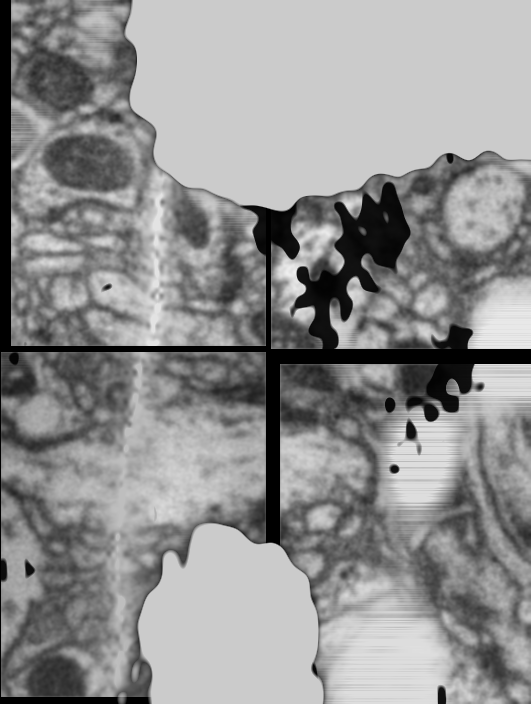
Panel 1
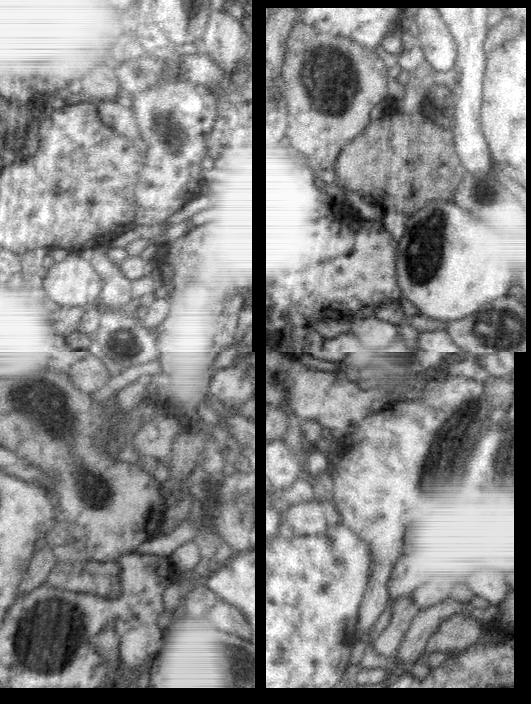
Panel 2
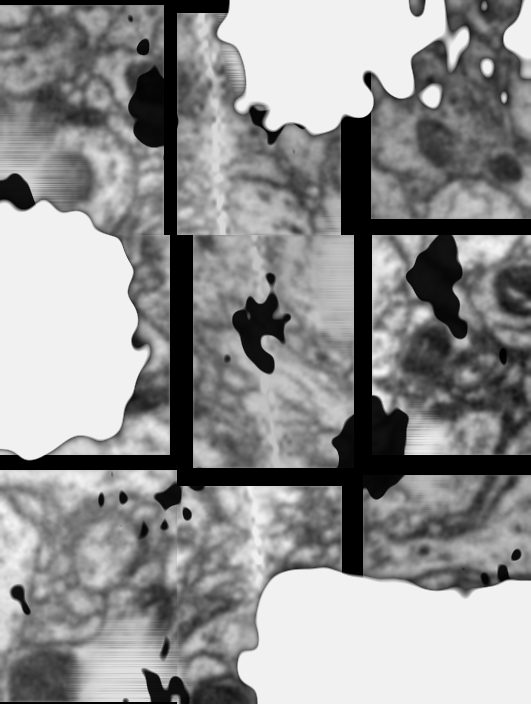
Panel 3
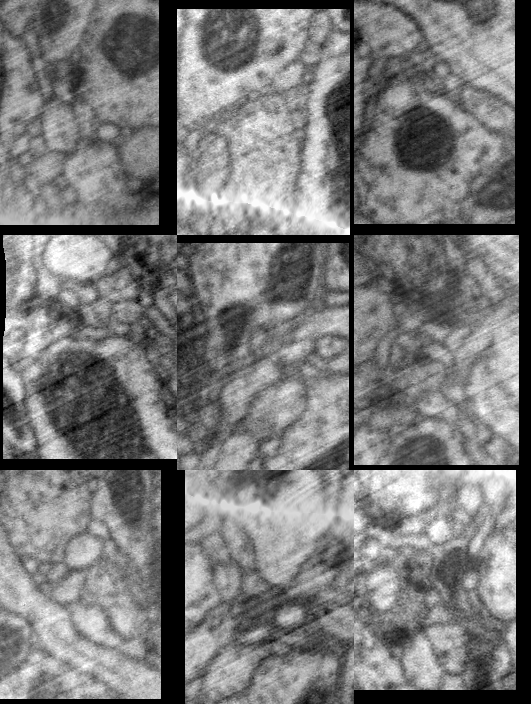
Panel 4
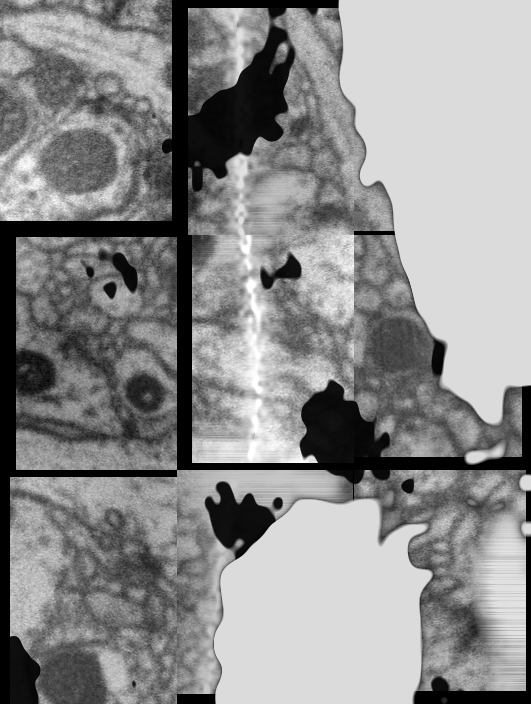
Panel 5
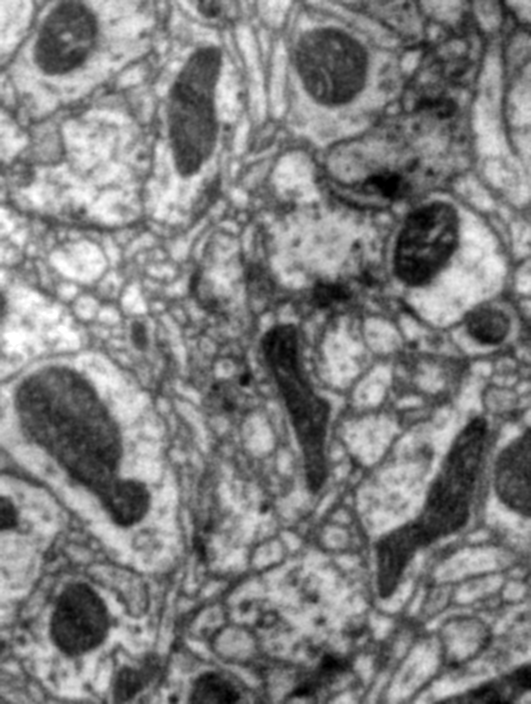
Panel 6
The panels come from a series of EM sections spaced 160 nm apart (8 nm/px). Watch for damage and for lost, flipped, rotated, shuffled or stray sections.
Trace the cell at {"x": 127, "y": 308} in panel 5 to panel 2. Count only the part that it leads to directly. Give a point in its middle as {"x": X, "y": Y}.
{"x": 71, "y": 283}

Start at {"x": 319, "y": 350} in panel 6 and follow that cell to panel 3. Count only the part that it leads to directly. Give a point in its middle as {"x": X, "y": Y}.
{"x": 379, "y": 351}

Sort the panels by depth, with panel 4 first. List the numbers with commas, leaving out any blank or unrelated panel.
4, 6, 2, 3, 5, 1

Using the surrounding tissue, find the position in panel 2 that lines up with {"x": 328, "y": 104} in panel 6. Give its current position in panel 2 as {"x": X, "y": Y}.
{"x": 329, "y": 109}

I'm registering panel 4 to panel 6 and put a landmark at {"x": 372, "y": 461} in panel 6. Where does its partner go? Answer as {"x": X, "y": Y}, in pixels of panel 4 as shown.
{"x": 213, "y": 694}

